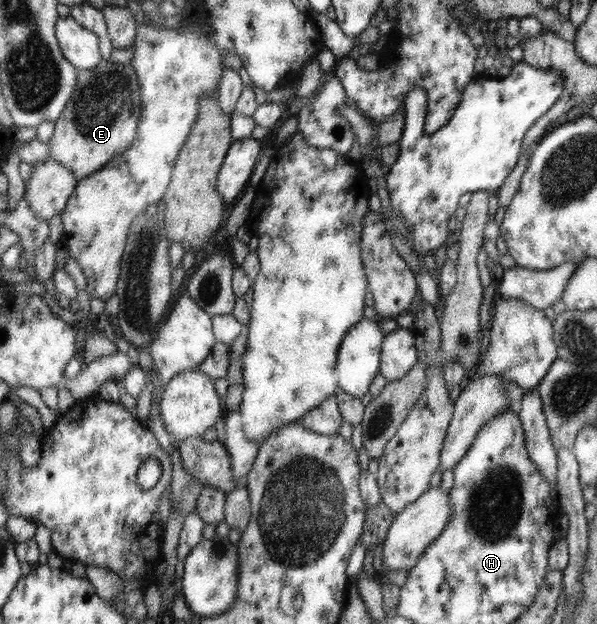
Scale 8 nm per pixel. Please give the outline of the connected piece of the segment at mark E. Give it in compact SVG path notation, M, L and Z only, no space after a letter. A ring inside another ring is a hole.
M112 60L98 62L92 70L79 70L74 92L68 100L62 114L55 122L53 136L49 141L49 158L57 159L64 167L69 167L78 180L90 177L104 166L108 165L115 157L125 152L133 144L137 134L137 125L141 116L140 84L131 63L122 64Z

